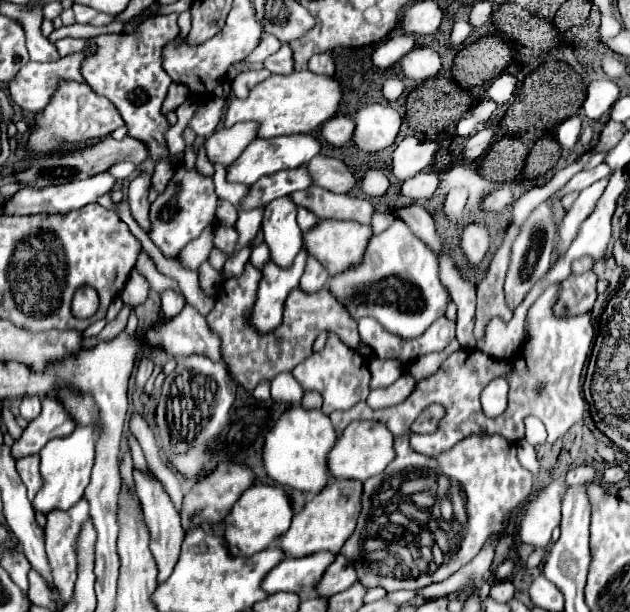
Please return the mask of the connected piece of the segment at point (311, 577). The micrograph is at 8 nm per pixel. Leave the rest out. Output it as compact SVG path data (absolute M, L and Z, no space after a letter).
M318 552L310 558L286 558L280 562L262 582L262 588L268 594L276 592L314 592L322 574L334 562L334 554Z

